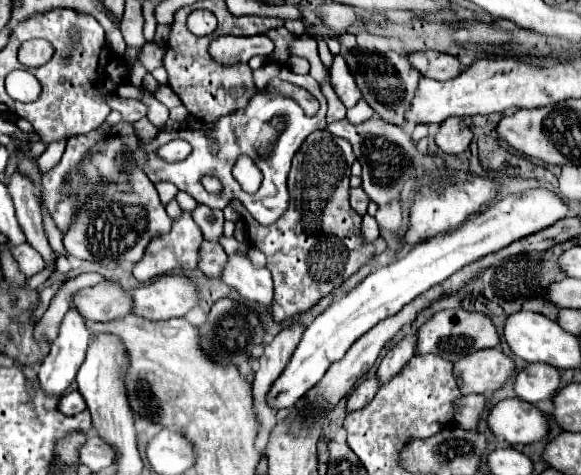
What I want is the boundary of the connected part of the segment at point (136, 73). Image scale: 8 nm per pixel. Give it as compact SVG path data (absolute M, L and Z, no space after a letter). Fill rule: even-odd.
M135 61L133 63L130 69L130 74L131 74L130 76L132 76L131 77L132 84L136 87L141 87L141 89L144 89L142 87L142 80L144 76L147 74L147 71L139 61Z

